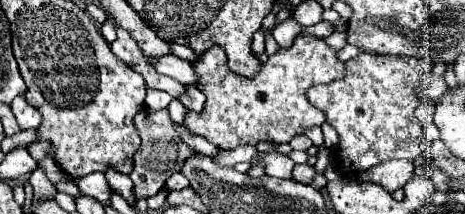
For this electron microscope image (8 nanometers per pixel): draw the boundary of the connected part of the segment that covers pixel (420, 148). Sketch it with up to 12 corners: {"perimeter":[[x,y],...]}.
{"perimeter":[[363,52],[307,90],[343,174],[407,158],[449,190],[415,116],[427,60]]}

